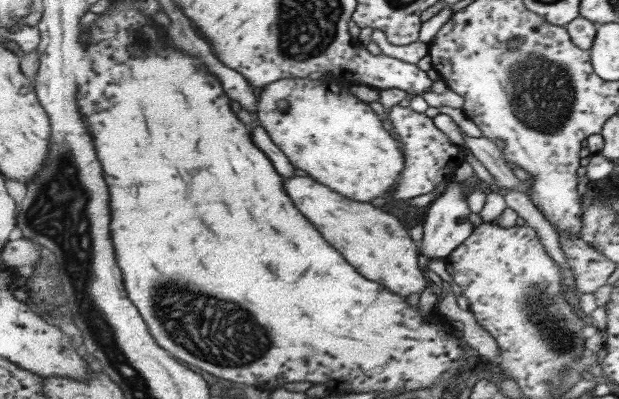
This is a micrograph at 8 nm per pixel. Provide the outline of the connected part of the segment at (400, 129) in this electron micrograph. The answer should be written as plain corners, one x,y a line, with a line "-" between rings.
397,105
391,108
389,119
393,124
394,137
401,141
400,146
406,158
406,168
400,174
391,199
404,202
433,192
439,184
448,182
453,172
466,161
465,149
453,144
451,138
435,126
433,118
428,117
427,113
417,112
410,106

